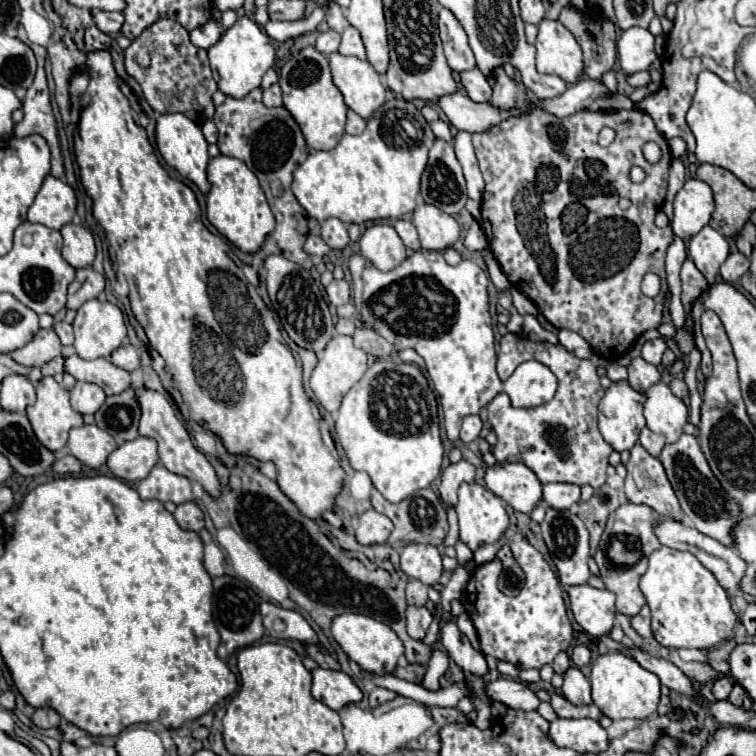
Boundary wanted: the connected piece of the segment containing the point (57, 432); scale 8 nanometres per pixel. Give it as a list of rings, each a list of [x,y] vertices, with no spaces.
[[[53,377],[37,383],[37,401],[27,407],[27,419],[37,439],[53,453],[65,447],[69,429],[83,425],[83,415],[69,405],[69,391]]]

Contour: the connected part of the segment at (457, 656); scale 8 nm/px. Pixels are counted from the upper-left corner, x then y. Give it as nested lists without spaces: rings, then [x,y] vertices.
[[[453,621],[443,623],[443,627],[441,627],[441,639],[443,639],[443,647],[447,649],[449,657],[463,671],[469,671],[475,677],[483,677],[489,671],[485,655],[479,653],[477,649],[473,649],[473,645],[469,643],[469,639],[459,631],[459,627]]]

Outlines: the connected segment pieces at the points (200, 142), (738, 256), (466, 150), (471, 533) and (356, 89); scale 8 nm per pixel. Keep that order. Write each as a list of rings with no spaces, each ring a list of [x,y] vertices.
[[[163,113],[157,117],[157,127],[155,127],[155,141],[161,157],[165,159],[167,165],[179,171],[181,177],[193,181],[201,193],[209,191],[209,181],[207,181],[207,141],[201,133],[201,127],[195,125],[191,119],[187,119],[183,113]]]
[[[733,251],[721,265],[721,277],[727,283],[737,283],[743,277],[743,273],[747,273],[747,269],[749,269],[749,259],[743,253]]]
[[[459,131],[459,133],[455,135],[455,155],[457,155],[463,171],[467,173],[467,177],[471,177],[471,173],[473,173],[473,175],[479,173],[469,131]]]
[[[463,483],[455,505],[459,515],[459,537],[471,549],[497,541],[509,527],[503,501],[479,483]]]
[[[331,53],[329,65],[333,81],[343,93],[347,107],[369,121],[371,115],[387,101],[379,73],[369,61],[345,57],[341,53]]]

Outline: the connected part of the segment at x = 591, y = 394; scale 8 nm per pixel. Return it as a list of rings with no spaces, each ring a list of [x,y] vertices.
[[[507,333],[505,337],[501,337],[497,353],[499,377],[509,377],[517,365],[529,359],[545,363],[553,371],[559,381],[557,393],[549,403],[533,409],[515,409],[511,407],[509,397],[505,393],[499,393],[487,405],[489,423],[493,427],[493,433],[497,435],[493,455],[499,463],[525,463],[539,477],[541,483],[561,481],[575,485],[591,485],[593,489],[599,489],[605,483],[607,459],[613,449],[603,441],[597,429],[597,405],[605,393],[599,383],[597,367],[607,367],[609,361],[595,353],[589,359],[579,359],[571,355],[563,345],[535,343],[523,335]]]

